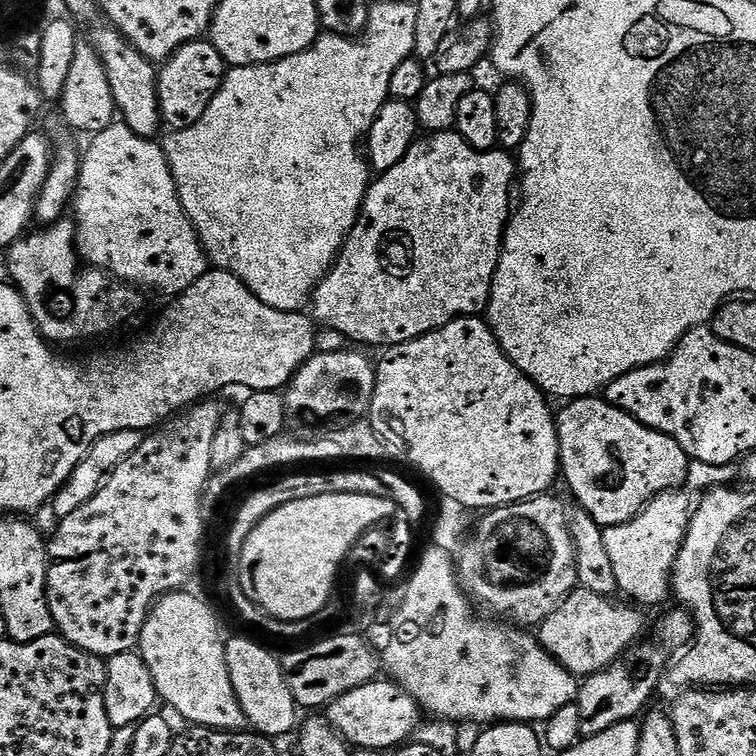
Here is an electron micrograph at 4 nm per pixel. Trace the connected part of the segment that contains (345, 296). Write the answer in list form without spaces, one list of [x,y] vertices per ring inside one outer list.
[[[455,130],[421,135],[416,143],[410,146],[406,158],[398,162],[398,166],[379,173],[371,181],[368,192],[364,196],[360,219],[356,221],[352,233],[345,240],[344,249],[336,257],[332,271],[324,277],[324,281],[316,288],[310,301],[310,312],[315,323],[325,329],[338,331],[348,342],[357,340],[360,344],[391,346],[417,340],[419,336],[438,330],[450,321],[458,319],[459,316],[480,316],[488,306],[488,299],[492,293],[492,279],[500,261],[500,248],[504,244],[504,229],[508,226],[510,213],[514,208],[512,184],[514,188],[518,180],[518,164],[513,157],[511,160],[508,156],[511,155],[504,150],[480,152],[477,148],[469,146]]]

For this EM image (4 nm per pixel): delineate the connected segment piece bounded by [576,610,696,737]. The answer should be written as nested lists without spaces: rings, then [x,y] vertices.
[[[687,610],[679,611],[665,614],[664,621],[656,632],[657,638],[660,639],[656,652],[648,652],[644,642],[637,643],[606,670],[583,677],[580,693],[576,695],[578,715],[582,718],[581,737],[602,734],[602,730],[609,730],[610,726],[616,726],[627,720],[636,720],[649,707],[647,704],[651,702],[660,679],[666,676],[670,668],[668,648],[683,649],[691,645],[696,635],[696,622],[692,613]]]

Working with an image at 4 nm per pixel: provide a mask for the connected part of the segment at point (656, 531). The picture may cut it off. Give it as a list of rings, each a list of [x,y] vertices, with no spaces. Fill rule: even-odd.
[[[697,460],[691,461],[688,465],[686,486],[671,488],[668,492],[658,494],[630,522],[604,529],[606,550],[610,553],[610,563],[614,566],[616,585],[621,593],[625,592],[629,596],[625,596],[629,601],[645,606],[644,604],[660,604],[670,596],[672,571],[676,566],[680,547],[684,545],[688,534],[698,497],[715,489],[712,488],[715,484],[735,485],[736,476],[738,480],[741,472],[739,463],[707,464]]]

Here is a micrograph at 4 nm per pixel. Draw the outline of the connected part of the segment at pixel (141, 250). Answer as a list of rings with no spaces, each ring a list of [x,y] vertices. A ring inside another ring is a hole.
[[[114,122],[91,137],[92,145],[80,163],[80,181],[74,197],[76,250],[85,265],[99,268],[137,289],[153,288],[175,298],[210,271],[208,255],[196,237],[196,227],[178,198],[176,183],[164,149],[155,139],[134,134],[122,122]]]

